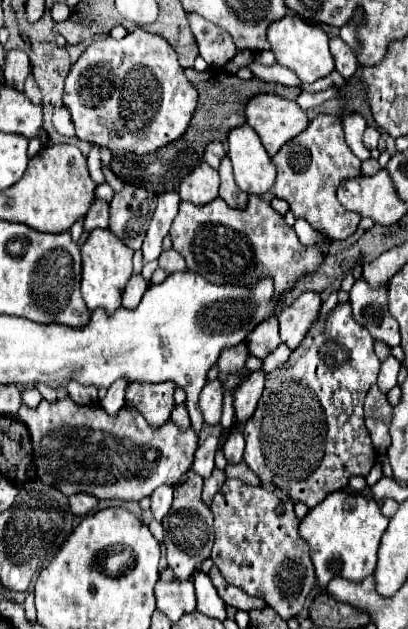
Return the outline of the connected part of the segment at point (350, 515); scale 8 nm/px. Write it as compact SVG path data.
M350 490L334 492L322 504L314 506L300 522L300 536L310 548L318 586L326 588L334 576L350 582L362 582L372 576L378 562L378 544L386 528L388 520L382 516L380 504Z

